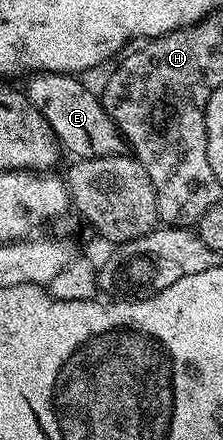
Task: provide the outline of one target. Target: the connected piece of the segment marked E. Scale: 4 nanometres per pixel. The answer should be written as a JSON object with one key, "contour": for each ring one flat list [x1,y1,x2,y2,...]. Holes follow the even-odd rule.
{"contour":[[37,72,28,79,27,96,43,116,57,136,57,141,80,158,124,154,127,150,125,137,113,123,113,117,103,108,100,97,93,94,81,83,80,77,72,74,46,74],[33,78,33,79,32,79]]}

